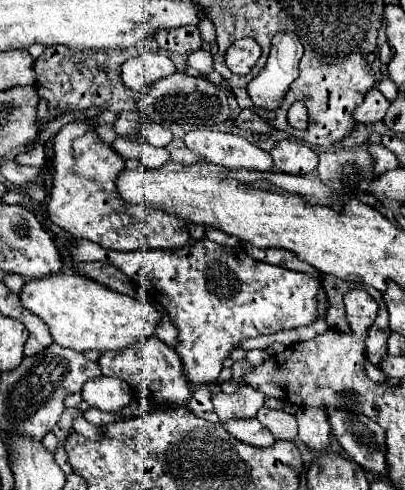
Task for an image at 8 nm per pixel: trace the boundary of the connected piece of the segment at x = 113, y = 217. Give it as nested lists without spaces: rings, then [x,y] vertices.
[[[67,123],[63,125],[55,139],[53,139],[53,187],[51,187],[51,197],[47,203],[47,213],[49,219],[71,233],[73,237],[85,237],[89,241],[99,243],[103,249],[117,249],[117,251],[135,251],[135,249],[181,249],[189,245],[189,229],[187,223],[177,219],[177,217],[167,217],[161,211],[149,209],[147,205],[129,205],[123,203],[117,189],[115,189],[115,177],[119,171],[125,167],[123,157],[113,151],[111,145],[107,145],[101,135],[95,131],[91,123]]]

